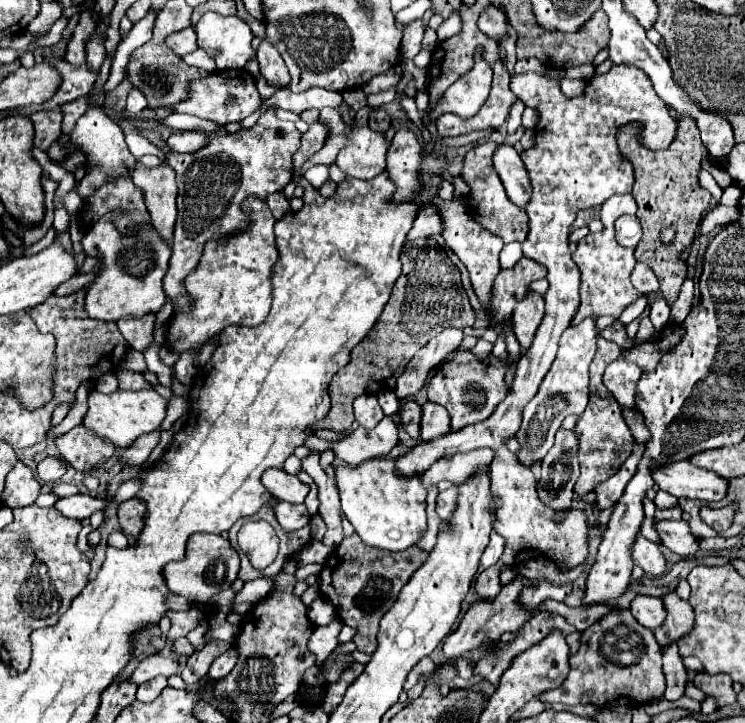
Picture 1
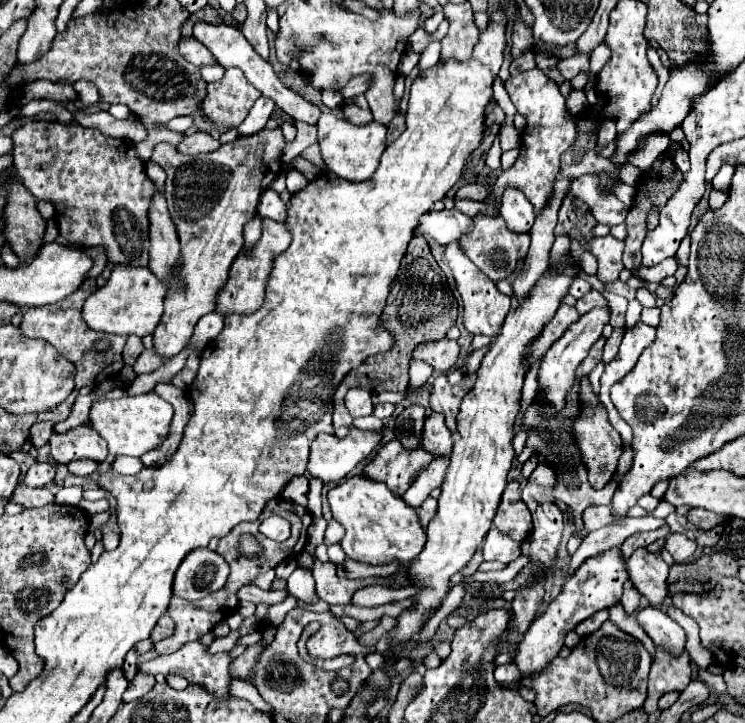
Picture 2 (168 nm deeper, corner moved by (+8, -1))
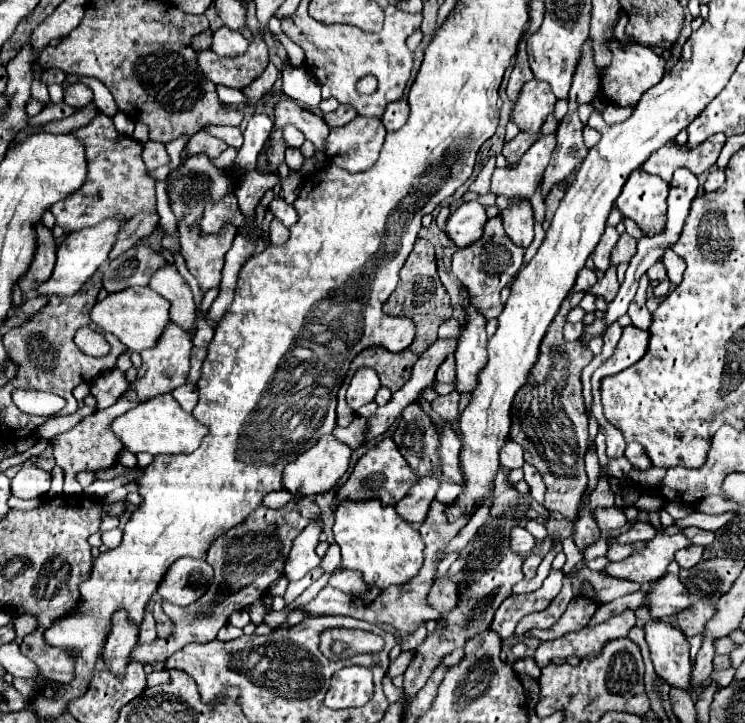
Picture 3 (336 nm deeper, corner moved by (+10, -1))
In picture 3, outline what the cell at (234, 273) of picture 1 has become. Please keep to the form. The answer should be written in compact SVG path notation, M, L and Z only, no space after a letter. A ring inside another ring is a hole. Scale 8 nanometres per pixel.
M274 218L270 224L270 242L278 246L278 244L284 244L286 240L288 240L288 228Z

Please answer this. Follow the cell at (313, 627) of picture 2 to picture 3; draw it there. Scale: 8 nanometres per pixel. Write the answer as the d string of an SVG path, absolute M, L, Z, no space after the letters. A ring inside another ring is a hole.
M325 630L320 635L320 651L330 660L338 659L331 651L335 641L347 644L347 651L344 651L340 658L348 658L364 652L378 652L384 646L384 640L380 636L374 636L364 630Z

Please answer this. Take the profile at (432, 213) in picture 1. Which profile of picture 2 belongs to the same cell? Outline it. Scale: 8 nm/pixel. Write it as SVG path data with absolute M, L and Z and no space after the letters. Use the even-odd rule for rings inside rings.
M430 210L426 214L420 216L420 222L418 222L418 228L416 232L418 234L428 234L432 236L436 242L440 242L442 246L458 240L470 226L470 216L464 216L462 212L458 210Z

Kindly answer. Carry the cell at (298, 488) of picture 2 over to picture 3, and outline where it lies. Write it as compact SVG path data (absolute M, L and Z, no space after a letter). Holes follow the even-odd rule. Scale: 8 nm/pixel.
M318 524L306 526L306 530L292 542L292 550L288 554L288 564L284 572L288 580L300 580L320 564L320 558L314 552L314 548L318 546L318 534L320 534Z

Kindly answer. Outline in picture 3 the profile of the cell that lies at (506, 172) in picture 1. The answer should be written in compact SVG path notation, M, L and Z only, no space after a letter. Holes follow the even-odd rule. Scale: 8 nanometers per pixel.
M522 200L518 204L512 204L502 212L502 216L510 240L520 248L528 248L534 240L534 212L530 202Z

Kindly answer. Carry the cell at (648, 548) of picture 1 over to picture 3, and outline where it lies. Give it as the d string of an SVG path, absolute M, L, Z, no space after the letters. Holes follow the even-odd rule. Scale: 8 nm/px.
M666 574L664 580L652 582L648 586L648 592L652 592L652 596L648 598L652 600L652 604L648 604L648 610L658 620L680 614L682 610L688 610L692 606L690 592L674 574Z

